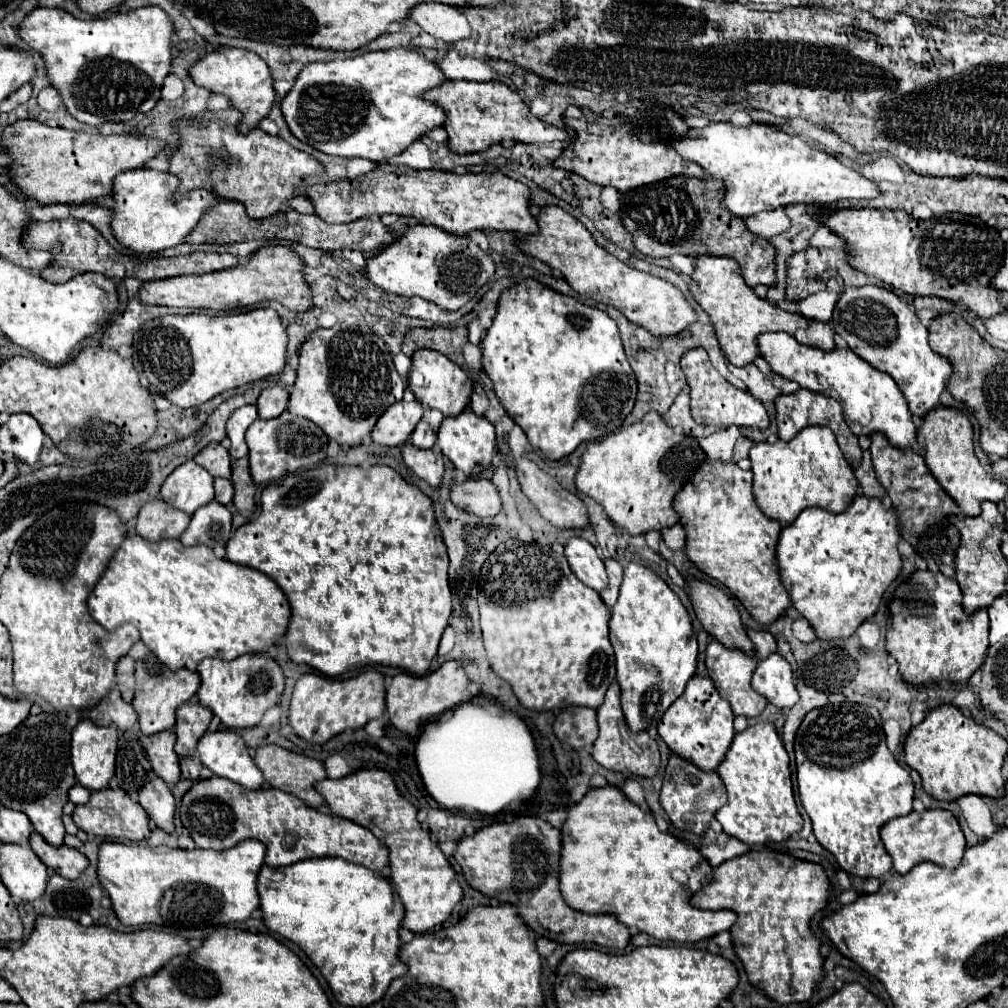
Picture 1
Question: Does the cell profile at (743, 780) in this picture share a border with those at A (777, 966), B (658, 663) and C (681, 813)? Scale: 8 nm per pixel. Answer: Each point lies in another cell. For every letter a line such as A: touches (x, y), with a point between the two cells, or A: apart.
A: touches (759, 846)
B: apart
C: touches (725, 790)

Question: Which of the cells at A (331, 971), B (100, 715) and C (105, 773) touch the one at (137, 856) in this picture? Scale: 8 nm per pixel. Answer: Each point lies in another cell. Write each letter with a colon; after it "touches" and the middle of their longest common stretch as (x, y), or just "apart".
A: touches (256, 886)
B: apart
C: apart

